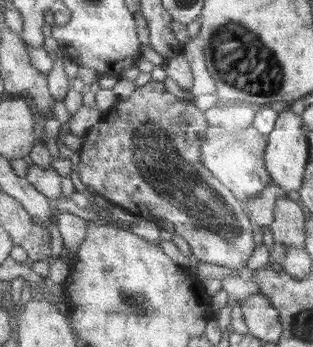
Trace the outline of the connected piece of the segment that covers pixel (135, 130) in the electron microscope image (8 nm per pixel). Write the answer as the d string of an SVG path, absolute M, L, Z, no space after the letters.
M161 81L135 87L125 99L112 106L109 120L98 120L83 139L80 161L75 167L86 190L99 202L119 206L133 215L155 221L167 220L171 232L181 236L198 261L238 270L243 268L254 248L250 220L243 203L231 195L201 164L199 147L208 123L205 114L189 100L167 93Z

